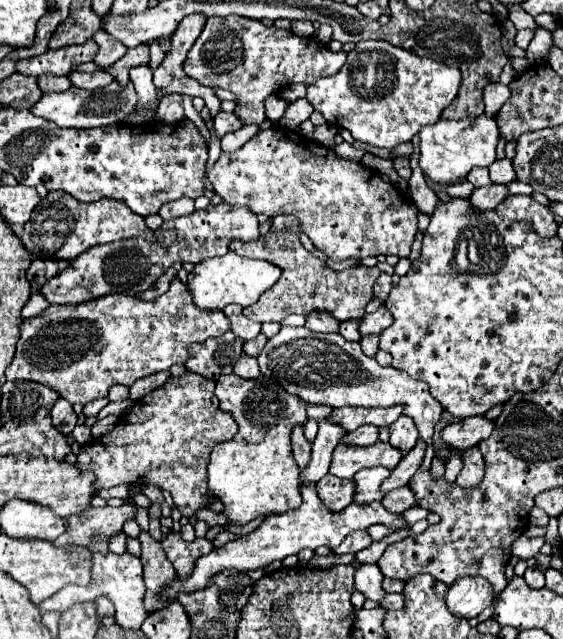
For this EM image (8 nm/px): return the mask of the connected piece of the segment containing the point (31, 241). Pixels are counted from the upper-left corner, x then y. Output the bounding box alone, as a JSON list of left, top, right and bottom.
[21,190,153,260]

